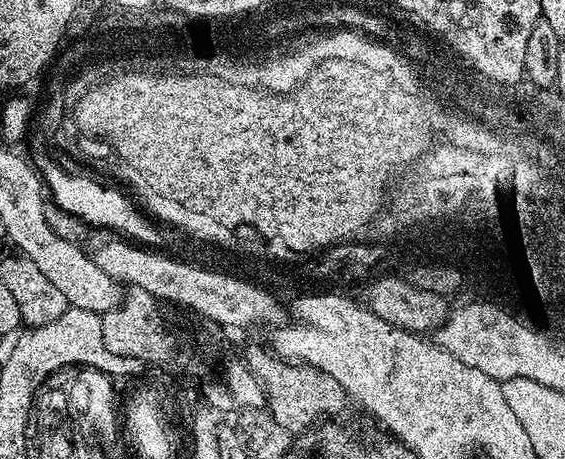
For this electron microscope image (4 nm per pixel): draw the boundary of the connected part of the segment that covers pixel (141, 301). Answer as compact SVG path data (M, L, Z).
M137 285L127 286L120 306L109 310L100 319L102 339L109 351L114 355L138 359L152 367L163 363L176 349L178 337L164 326L164 317L160 314L160 309L161 302L157 301L154 295L150 295L150 291L142 291L142 287Z

